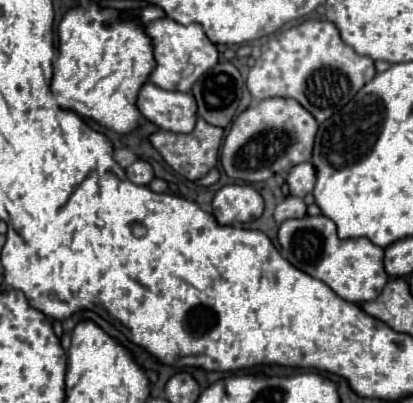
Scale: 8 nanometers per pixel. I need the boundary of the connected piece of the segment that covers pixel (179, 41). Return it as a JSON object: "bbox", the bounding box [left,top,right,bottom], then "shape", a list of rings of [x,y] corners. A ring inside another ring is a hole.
{"bbox":[147,17,219,91],"shape":[[[169,17],[157,19],[147,25],[147,35],[153,39],[155,47],[155,61],[157,67],[151,73],[149,81],[159,85],[161,89],[171,89],[171,91],[191,91],[195,81],[213,65],[219,61],[219,51],[215,43],[209,41],[201,25],[191,23],[191,25],[181,25]]]}

